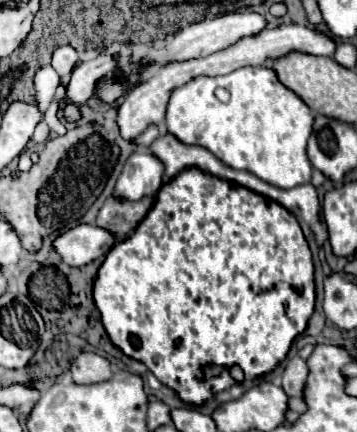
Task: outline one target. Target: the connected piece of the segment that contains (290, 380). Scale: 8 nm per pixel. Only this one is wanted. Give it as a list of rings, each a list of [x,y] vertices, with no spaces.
[[[293,356],[283,372],[283,390],[287,392],[289,398],[303,398],[307,376],[309,376],[307,362],[301,356]]]

